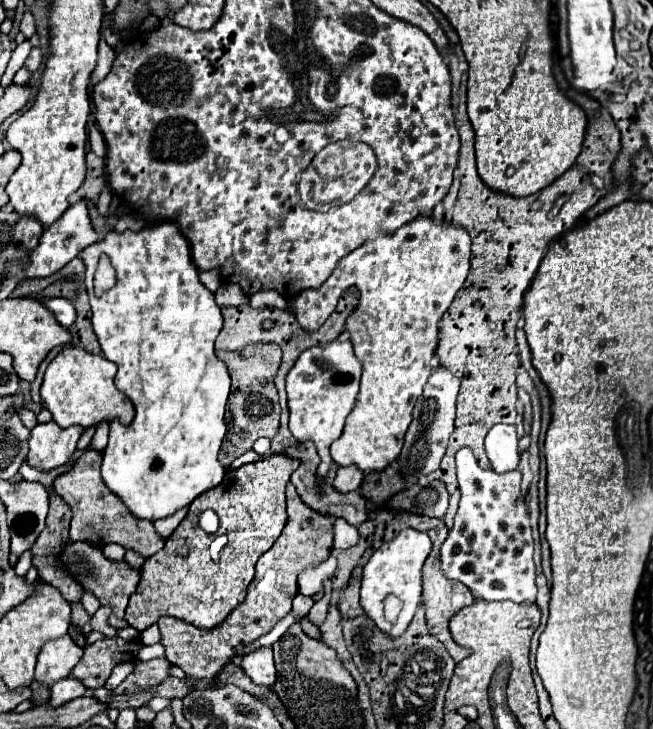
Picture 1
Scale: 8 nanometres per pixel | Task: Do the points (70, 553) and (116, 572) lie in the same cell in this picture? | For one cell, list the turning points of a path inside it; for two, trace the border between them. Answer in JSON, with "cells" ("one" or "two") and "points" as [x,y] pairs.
{"cells":"one","points":[[92,571]]}

